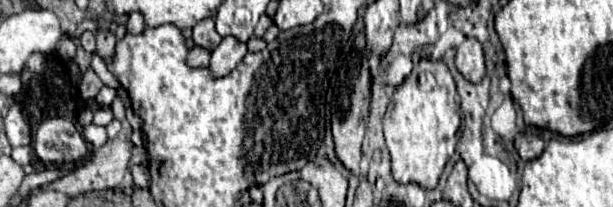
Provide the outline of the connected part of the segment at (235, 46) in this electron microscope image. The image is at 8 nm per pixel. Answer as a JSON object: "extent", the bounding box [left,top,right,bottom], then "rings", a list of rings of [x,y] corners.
{"extent":[209,37,247,77],"rings":[[[225,37],[221,45],[211,53],[209,71],[213,71],[213,75],[217,77],[229,75],[229,71],[233,71],[237,63],[241,63],[245,53],[247,53],[245,43],[239,43],[235,37]]]}

